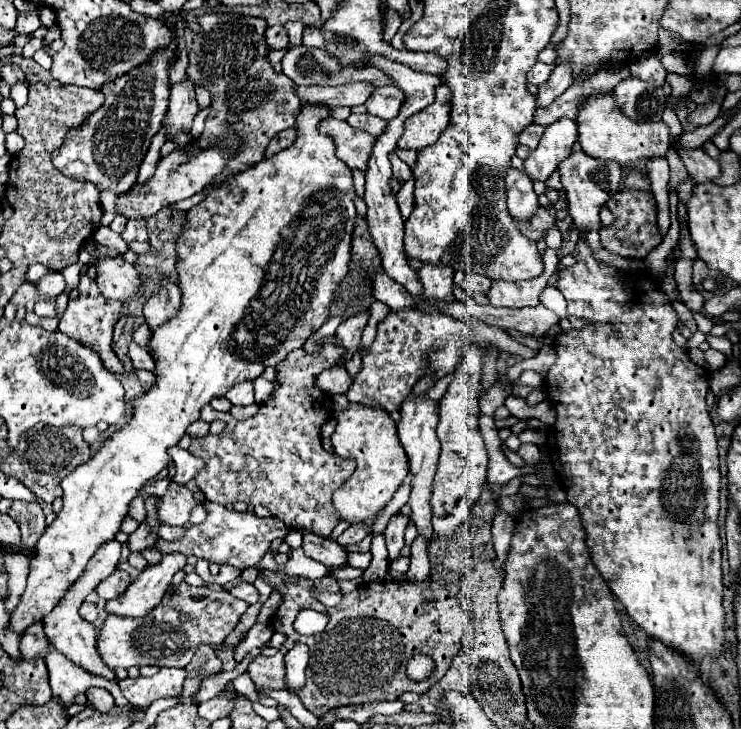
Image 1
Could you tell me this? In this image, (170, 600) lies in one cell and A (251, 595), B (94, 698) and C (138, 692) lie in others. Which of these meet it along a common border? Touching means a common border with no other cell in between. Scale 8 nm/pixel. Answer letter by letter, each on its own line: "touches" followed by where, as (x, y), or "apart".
A: touches (237, 598)
B: apart
C: touches (173, 666)

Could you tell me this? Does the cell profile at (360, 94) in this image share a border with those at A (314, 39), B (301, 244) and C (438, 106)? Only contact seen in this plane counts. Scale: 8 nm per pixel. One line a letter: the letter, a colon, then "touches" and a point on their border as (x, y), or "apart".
A: apart
B: touches (317, 103)
C: apart

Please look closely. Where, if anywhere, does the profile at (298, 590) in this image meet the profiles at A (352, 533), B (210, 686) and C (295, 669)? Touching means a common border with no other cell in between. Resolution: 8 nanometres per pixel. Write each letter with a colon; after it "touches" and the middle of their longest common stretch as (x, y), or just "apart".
A: apart
B: touches (252, 661)
C: touches (306, 666)

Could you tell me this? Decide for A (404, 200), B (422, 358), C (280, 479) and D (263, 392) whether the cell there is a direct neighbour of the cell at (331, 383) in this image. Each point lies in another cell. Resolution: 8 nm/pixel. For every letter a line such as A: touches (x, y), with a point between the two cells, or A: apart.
A: apart
B: touches (350, 385)
C: touches (319, 373)
D: apart

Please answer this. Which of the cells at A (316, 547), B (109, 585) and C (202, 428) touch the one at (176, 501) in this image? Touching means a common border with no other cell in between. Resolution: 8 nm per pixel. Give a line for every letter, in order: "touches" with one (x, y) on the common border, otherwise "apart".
A: apart
B: apart
C: apart

